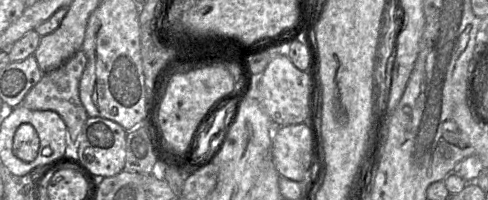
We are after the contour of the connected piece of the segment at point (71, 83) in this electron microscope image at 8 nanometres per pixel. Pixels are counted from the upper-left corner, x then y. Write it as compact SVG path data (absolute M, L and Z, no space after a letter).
M79 50L57 69L44 73L41 80L27 93L21 104L31 110L51 110L62 117L67 127L68 152L76 152L78 136L88 119L86 109L79 97L79 83L86 65L87 56L83 50Z

